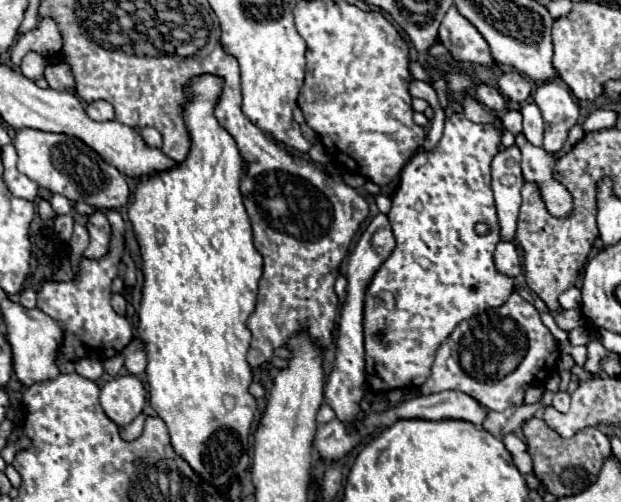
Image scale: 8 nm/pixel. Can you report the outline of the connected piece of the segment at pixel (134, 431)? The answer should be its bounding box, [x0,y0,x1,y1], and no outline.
[122,413,146,441]

